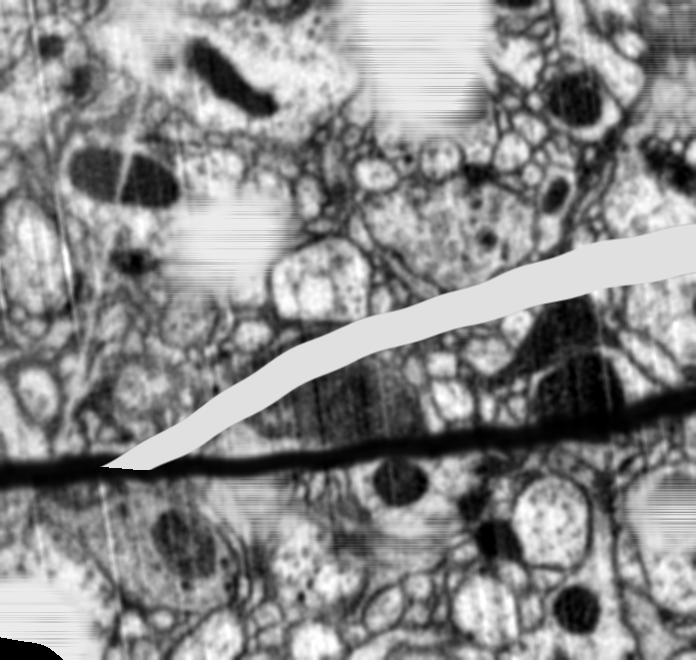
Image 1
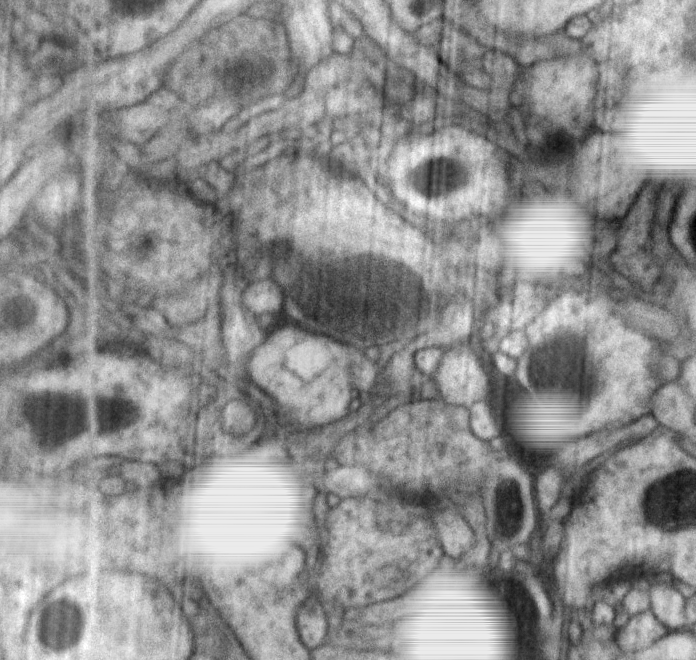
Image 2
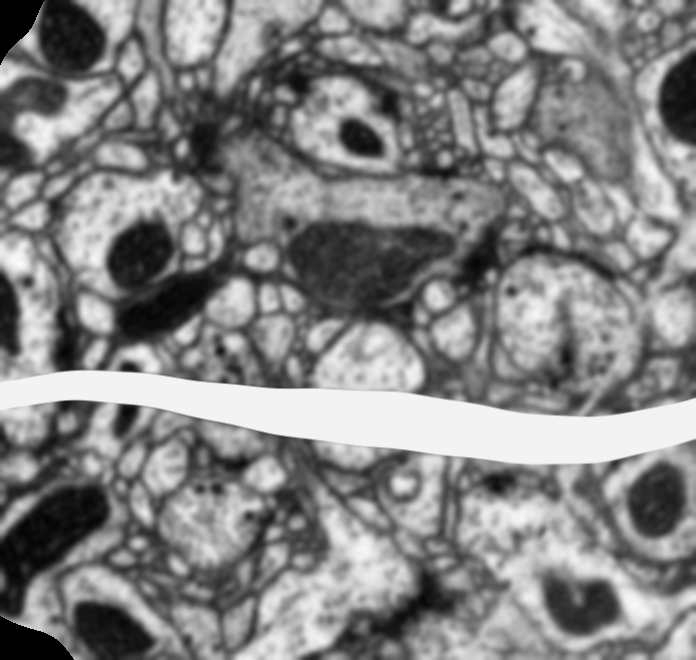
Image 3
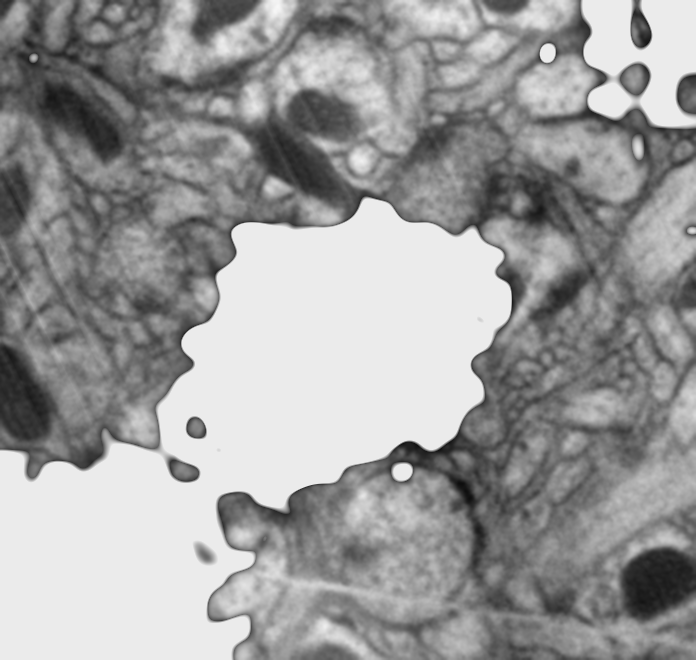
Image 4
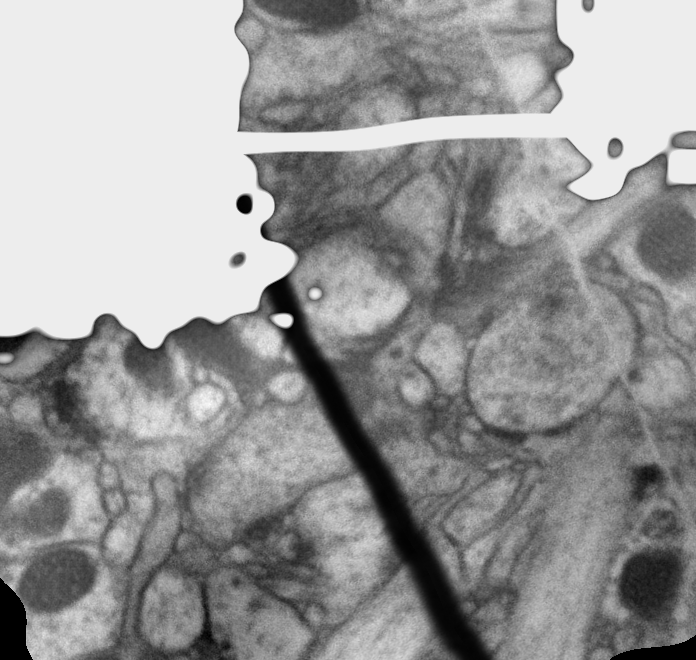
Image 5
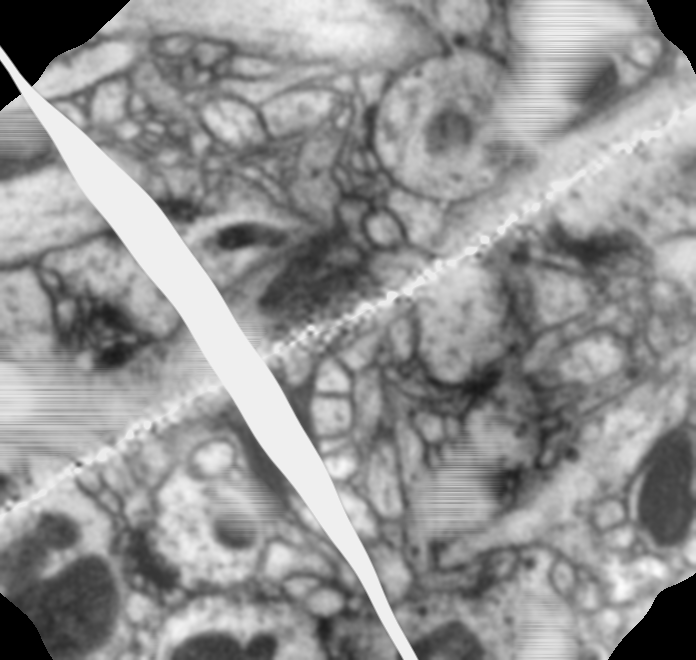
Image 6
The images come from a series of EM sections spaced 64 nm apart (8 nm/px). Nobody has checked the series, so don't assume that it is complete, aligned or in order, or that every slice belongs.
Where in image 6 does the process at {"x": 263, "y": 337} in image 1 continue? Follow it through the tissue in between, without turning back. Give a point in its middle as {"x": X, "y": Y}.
{"x": 383, "y": 228}

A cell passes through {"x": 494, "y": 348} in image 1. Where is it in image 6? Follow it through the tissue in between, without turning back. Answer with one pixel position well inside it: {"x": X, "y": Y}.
{"x": 334, "y": 415}

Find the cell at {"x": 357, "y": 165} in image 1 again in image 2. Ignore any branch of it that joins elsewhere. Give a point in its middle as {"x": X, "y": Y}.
{"x": 351, "y": 481}

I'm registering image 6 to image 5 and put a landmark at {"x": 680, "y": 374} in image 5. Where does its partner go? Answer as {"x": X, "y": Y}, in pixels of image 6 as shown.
{"x": 478, "y": 2}

